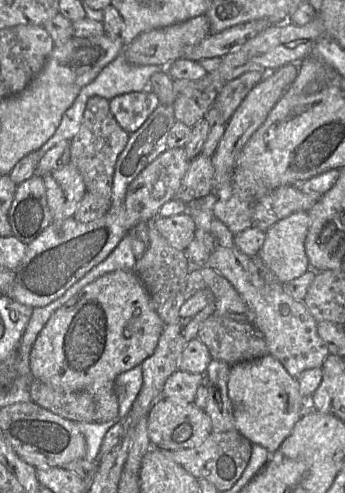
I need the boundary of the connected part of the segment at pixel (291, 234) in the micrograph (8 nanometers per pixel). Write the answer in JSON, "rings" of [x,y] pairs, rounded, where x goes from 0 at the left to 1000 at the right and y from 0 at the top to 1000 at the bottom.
{"rings":[[[864,428],[806,448],[771,471],[751,519],[820,578],[896,548],[884,509],[893,467],[896,432]]]}

